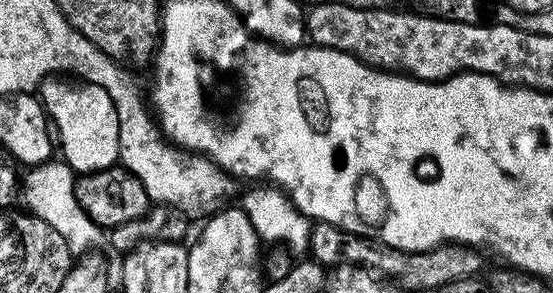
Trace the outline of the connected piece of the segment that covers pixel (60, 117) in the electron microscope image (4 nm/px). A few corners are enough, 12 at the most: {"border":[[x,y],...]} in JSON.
{"border":[[45,77],[37,95],[62,160],[91,174],[119,160],[119,118],[96,83]]}

